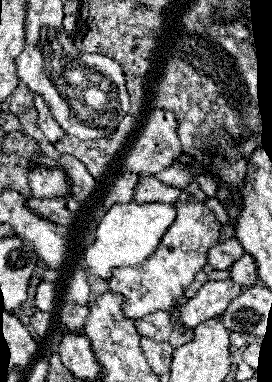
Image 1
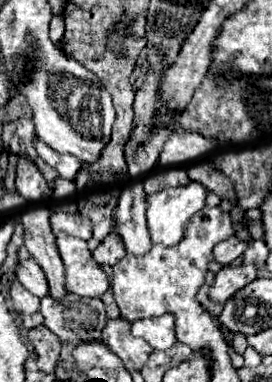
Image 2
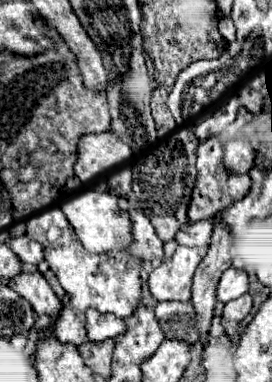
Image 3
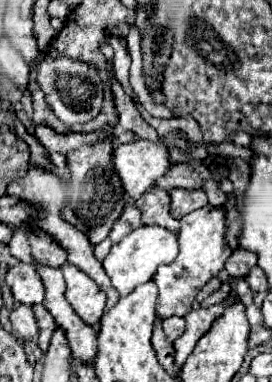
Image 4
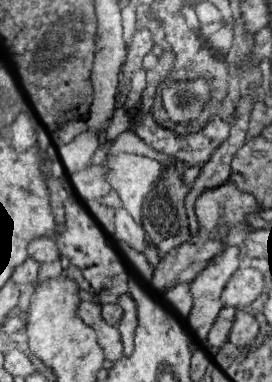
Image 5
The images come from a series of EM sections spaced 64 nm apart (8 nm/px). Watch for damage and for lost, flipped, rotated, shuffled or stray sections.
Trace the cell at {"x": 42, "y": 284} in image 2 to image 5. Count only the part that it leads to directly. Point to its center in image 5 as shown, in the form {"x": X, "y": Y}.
{"x": 246, "y": 283}

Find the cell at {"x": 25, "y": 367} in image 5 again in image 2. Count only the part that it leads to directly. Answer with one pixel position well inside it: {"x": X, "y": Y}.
{"x": 269, "y": 341}

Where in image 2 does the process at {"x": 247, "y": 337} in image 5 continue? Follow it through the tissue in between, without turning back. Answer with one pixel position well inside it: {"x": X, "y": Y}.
{"x": 24, "y": 302}

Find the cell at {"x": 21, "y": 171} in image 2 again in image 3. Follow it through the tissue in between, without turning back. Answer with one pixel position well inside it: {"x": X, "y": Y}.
{"x": 238, "y": 157}

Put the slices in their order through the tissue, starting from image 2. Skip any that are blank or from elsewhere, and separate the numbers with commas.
2, 3, 1, 4, 5

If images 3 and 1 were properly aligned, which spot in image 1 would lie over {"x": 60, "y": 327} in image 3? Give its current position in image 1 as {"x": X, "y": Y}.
{"x": 193, "y": 331}

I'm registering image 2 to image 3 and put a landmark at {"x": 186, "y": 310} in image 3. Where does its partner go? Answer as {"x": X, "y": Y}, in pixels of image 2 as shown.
{"x": 76, "y": 306}

